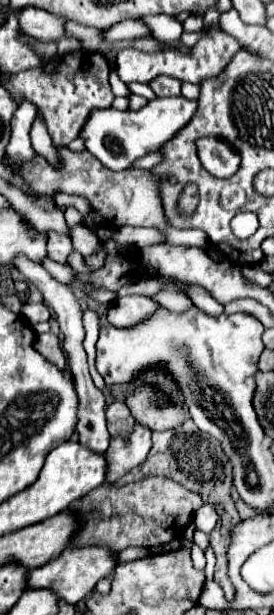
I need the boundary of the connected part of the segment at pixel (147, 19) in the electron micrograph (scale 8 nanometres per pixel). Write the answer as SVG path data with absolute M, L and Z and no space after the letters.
M144 16L140 22L148 26L150 34L156 40L168 42L168 44L172 44L172 48L178 48L182 52L190 50L190 48L178 46L178 38L182 34L182 22L176 16Z

